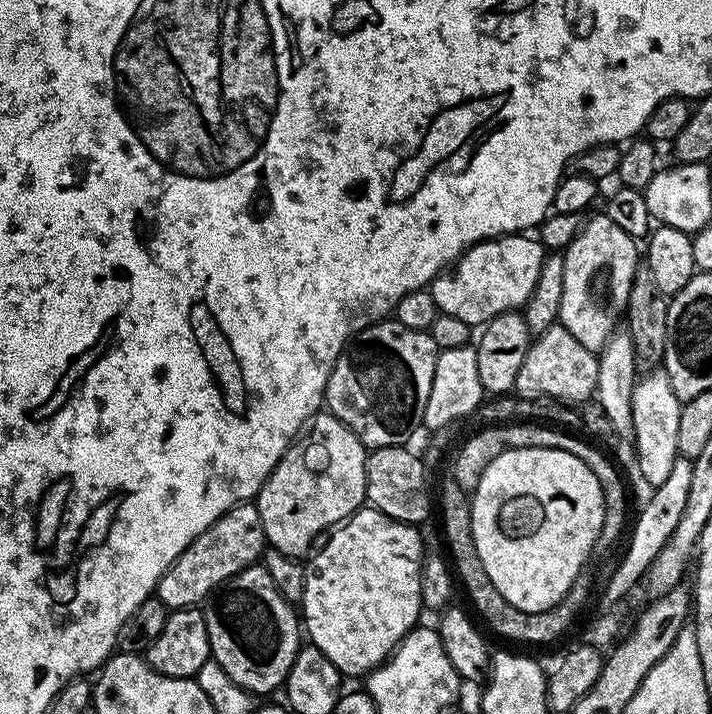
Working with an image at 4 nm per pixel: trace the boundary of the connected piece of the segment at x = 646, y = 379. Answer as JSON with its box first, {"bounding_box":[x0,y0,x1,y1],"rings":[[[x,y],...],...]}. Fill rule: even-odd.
{"bounding_box":[632,370,681,490],"rings":[[[652,370],[641,375],[634,386],[634,434],[632,440],[636,444],[635,471],[642,474],[644,484],[655,490],[666,482],[674,462],[678,459],[678,414],[681,400],[674,394],[670,386],[670,378],[663,370]]]}

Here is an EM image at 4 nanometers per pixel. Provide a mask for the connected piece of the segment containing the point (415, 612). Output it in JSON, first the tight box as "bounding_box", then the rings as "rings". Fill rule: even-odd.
{"bounding_box":[302,506,426,677],"rings":[[[361,506],[311,553],[304,569],[306,590],[302,601],[302,624],[307,639],[308,636],[312,639],[309,640],[311,647],[322,650],[322,654],[334,662],[341,677],[367,677],[392,655],[408,631],[421,623],[420,569],[426,547],[416,532],[419,531],[413,525],[398,522],[377,508]]]}

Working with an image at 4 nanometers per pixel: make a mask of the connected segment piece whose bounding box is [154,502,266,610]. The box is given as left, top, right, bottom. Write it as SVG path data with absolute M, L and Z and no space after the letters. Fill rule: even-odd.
M255 503L235 504L230 511L222 514L214 526L210 526L162 574L154 596L170 610L194 608L203 605L220 585L234 574L253 567L263 557L266 541L262 530L262 518Z

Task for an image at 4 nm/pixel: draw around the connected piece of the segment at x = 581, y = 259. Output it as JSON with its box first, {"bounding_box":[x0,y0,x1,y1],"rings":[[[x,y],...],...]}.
{"bounding_box":[559,214,638,353],"rings":[[[597,214],[593,220],[583,221],[580,233],[563,249],[566,279],[562,283],[559,323],[563,324],[582,346],[599,353],[609,336],[617,331],[619,322],[628,310],[630,286],[638,267],[637,241],[626,230],[614,226],[610,218]]]}

